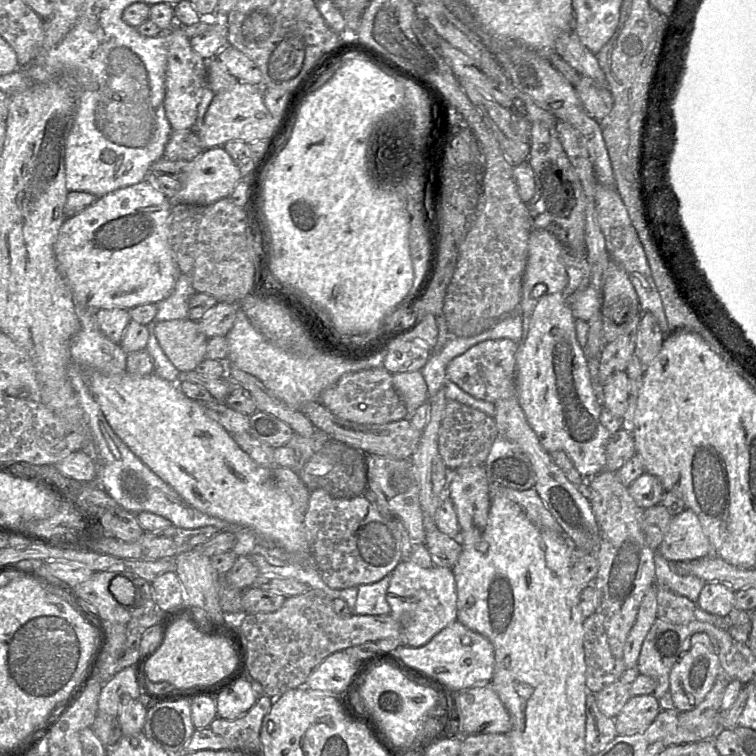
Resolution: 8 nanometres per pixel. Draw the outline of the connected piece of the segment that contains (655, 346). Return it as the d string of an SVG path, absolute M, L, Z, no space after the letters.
M642 313L638 325L634 354L646 369L659 354L664 341L656 319L650 313Z

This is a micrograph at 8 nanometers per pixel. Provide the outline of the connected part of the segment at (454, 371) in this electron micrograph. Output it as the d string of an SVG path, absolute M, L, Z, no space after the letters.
M507 338L483 341L448 363L447 380L479 400L495 403L500 399L516 398L515 354L517 346L518 343Z

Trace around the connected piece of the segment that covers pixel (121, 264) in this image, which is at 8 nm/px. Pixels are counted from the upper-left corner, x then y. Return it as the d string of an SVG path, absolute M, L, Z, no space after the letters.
M143 180L107 193L64 221L54 252L58 269L72 291L76 314L77 308L131 309L158 303L172 293L181 274L168 240L172 207L170 198Z

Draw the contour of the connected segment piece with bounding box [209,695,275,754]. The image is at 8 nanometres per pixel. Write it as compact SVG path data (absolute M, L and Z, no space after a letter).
M268 695L257 699L256 703L242 716L234 720L227 720L216 717L209 728L217 735L224 738L231 745L231 749L225 750L240 750L246 753L261 754L262 744L260 740L260 731L264 717L268 714L275 698Z

